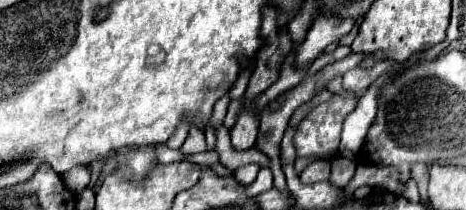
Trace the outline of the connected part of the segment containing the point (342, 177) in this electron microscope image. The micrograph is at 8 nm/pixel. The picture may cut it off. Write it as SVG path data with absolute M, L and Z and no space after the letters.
M336 157L336 159L332 161L330 181L332 181L336 187L346 187L348 181L354 177L354 171L356 171L356 163L354 163L354 161L344 159L344 157Z

